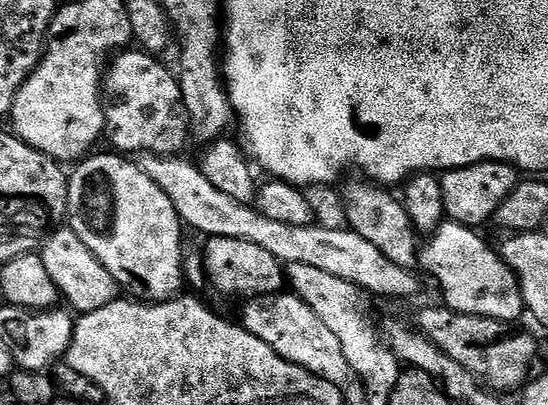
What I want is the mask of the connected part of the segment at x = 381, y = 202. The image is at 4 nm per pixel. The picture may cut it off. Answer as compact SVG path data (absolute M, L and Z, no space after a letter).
M356 177L341 191L341 207L345 210L348 230L359 233L359 237L371 241L383 257L395 261L399 269L413 271L419 263L419 234L407 215L402 200L392 195L392 190L364 178Z

